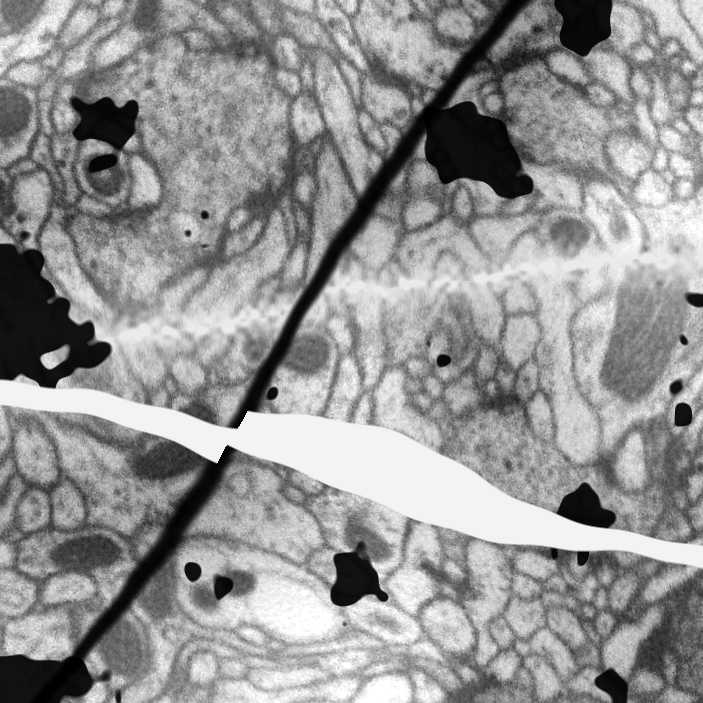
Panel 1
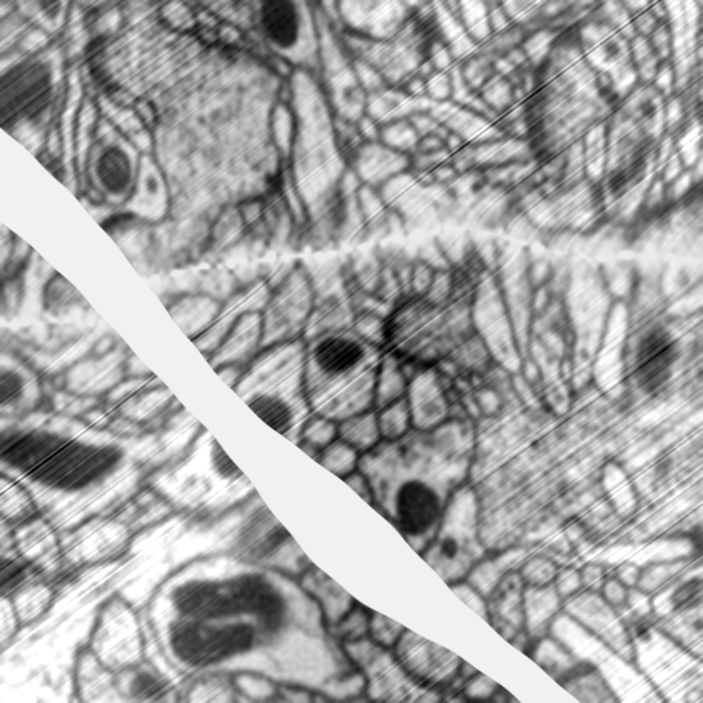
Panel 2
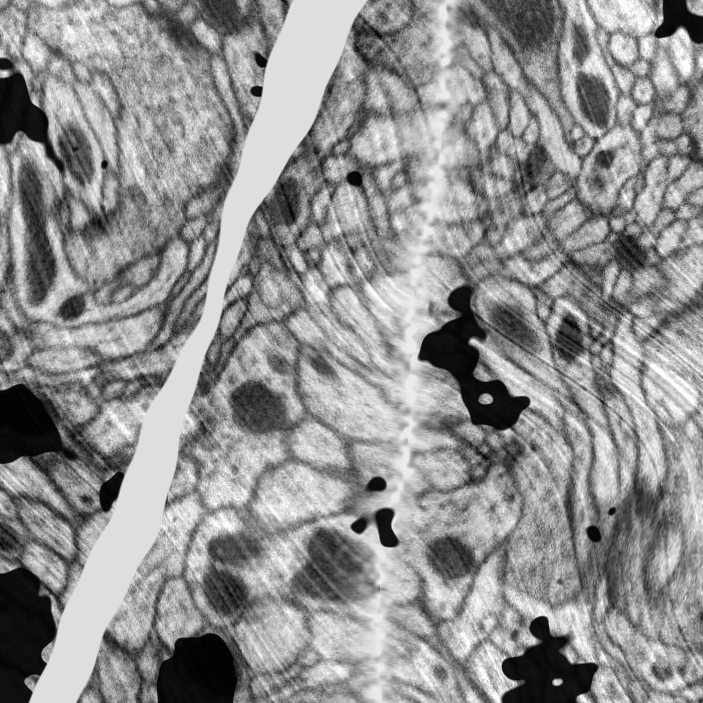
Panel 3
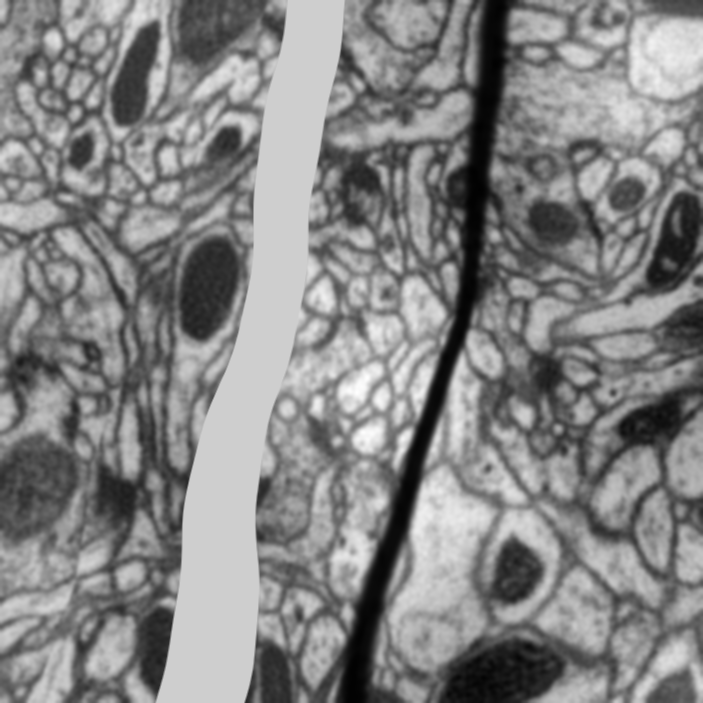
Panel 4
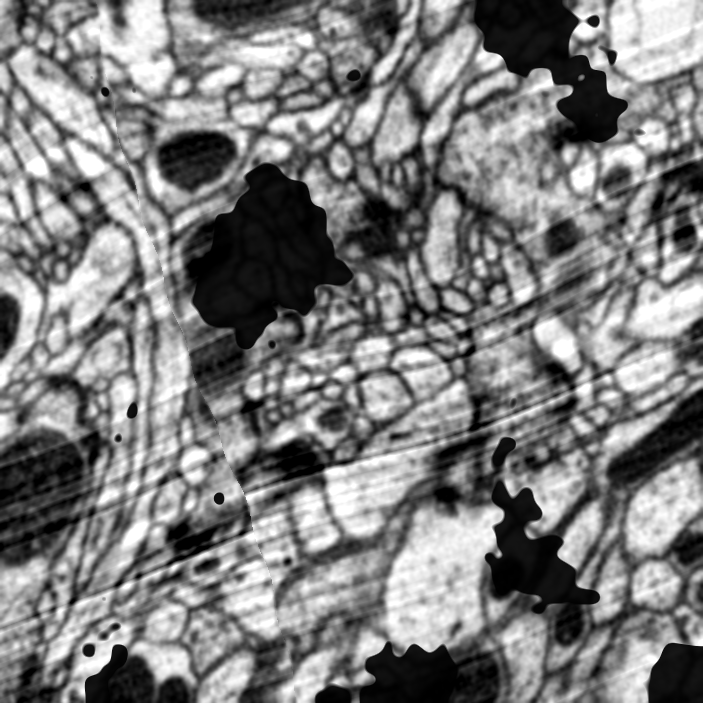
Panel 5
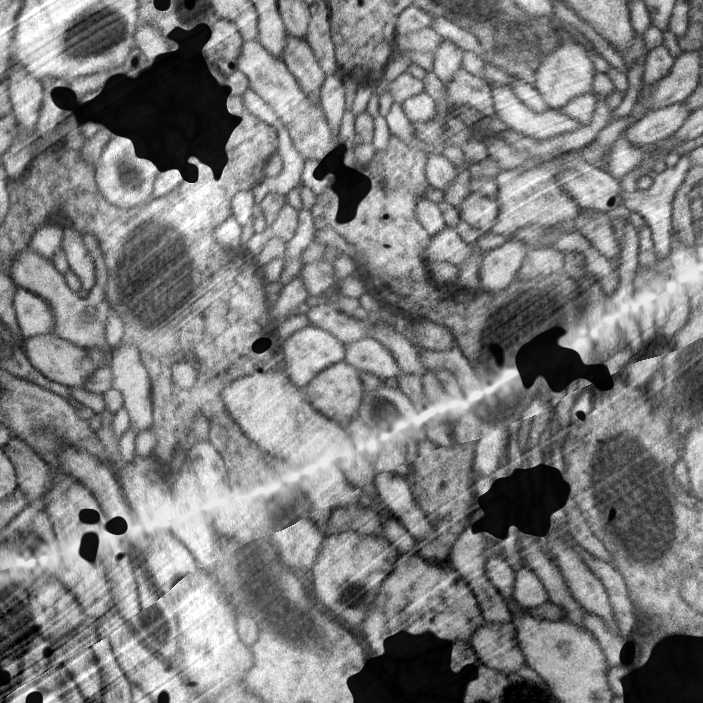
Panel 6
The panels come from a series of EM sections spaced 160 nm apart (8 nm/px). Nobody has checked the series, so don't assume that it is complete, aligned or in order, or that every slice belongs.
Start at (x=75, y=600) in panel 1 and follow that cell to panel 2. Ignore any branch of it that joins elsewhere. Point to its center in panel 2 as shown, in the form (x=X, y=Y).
(x=30, y=602)

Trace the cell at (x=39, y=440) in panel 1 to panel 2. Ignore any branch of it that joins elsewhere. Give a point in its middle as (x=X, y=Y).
(x=5, y=497)

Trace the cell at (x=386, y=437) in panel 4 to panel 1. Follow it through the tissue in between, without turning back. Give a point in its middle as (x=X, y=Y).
(x=414, y=584)

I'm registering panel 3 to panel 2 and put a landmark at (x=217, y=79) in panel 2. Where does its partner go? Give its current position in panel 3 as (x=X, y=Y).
(x=170, y=57)

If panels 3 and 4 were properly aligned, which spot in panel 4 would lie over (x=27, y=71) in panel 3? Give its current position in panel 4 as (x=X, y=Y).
(x=683, y=145)

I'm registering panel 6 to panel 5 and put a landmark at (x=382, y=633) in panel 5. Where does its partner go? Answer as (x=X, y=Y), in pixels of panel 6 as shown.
(x=268, y=691)

